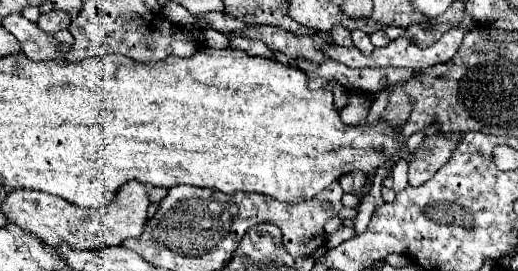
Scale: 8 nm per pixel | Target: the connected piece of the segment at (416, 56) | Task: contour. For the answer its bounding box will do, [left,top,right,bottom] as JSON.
[325,25,467,69]

